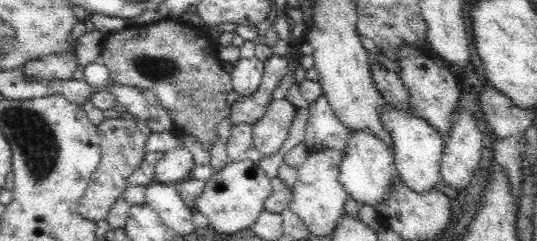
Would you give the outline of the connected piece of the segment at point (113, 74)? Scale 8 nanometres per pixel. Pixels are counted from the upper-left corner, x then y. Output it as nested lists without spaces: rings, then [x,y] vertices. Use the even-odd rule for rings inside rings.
[[[161,18],[152,24],[130,23],[120,32],[105,35],[102,41],[100,61],[88,63],[84,68],[85,83],[91,87],[107,85],[109,79],[119,86],[149,89],[155,94],[159,104],[167,110],[173,124],[183,127],[187,135],[196,137],[207,150],[216,141],[216,128],[222,119],[230,114],[231,107],[225,102],[227,93],[233,89],[231,76],[225,72],[221,57],[217,56],[218,44],[209,31],[203,27],[183,24],[179,19]]]

